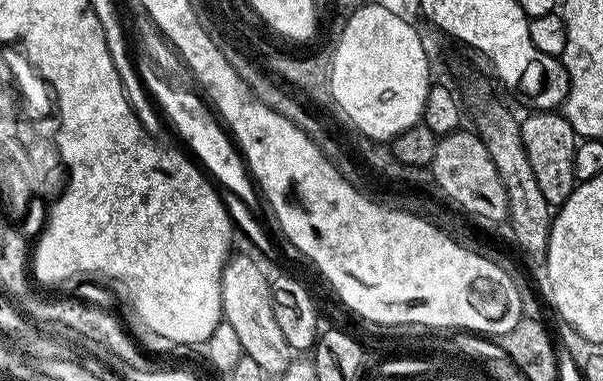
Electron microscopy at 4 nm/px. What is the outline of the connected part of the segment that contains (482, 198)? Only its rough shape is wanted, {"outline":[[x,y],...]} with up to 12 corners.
{"outline":[[477,133],[440,138],[432,180],[465,210],[508,216],[508,195]]}

